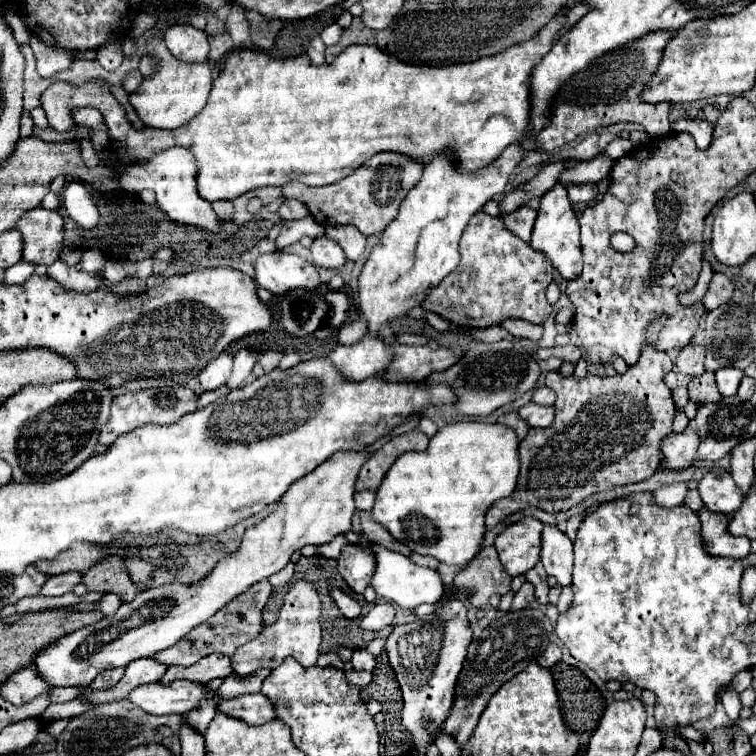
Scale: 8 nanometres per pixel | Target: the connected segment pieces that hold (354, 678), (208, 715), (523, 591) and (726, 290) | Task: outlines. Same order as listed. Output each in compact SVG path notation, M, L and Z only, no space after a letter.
M349 671L347 673L347 681L353 685L359 685L359 687L365 687L369 681L371 681L371 673L369 671Z
M201 699L199 705L187 713L187 723L203 733L213 721L215 713L217 713L217 703L213 699Z
M525 581L525 583L523 583L523 587L521 587L521 589L515 593L515 599L513 599L511 609L519 611L519 609L525 609L525 607L527 607L531 601L535 601L533 591L535 591L535 587L533 587L529 581Z
M715 273L713 279L711 279L711 283L709 283L709 291L703 297L705 311L713 311L719 305L727 303L731 299L733 291L735 291L735 285L723 273Z

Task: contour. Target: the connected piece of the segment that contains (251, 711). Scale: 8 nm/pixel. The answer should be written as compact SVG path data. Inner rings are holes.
M261 693L241 695L229 701L219 701L219 711L233 719L245 721L247 725L263 725L275 719L273 705L269 705L269 701L265 701Z

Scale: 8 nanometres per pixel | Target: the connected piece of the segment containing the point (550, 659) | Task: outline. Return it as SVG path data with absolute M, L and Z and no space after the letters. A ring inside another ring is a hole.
M551 643L551 645L545 649L545 653L537 659L537 663L539 663L541 667L547 667L547 669L549 669L549 667L553 667L559 659L561 659L561 649Z

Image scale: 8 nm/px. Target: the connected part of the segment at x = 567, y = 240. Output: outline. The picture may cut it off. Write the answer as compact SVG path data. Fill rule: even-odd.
M555 185L555 189L549 189L545 197L541 197L541 205L539 205L533 235L531 235L531 245L537 251L545 251L545 255L551 259L553 267L559 269L565 281L571 281L581 273L583 259L581 259L579 221L567 199L567 189L563 185Z

